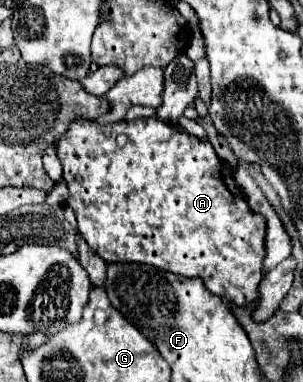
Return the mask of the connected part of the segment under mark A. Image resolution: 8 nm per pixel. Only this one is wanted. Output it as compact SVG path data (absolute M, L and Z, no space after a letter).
M147 117L147 119L137 119L133 123L111 123L111 125L93 125L87 119L77 119L69 125L69 131L57 141L57 155L61 159L63 165L63 179L67 181L69 187L69 199L67 205L75 211L77 215L77 229L79 235L87 241L87 245L101 255L107 263L147 263L153 265L157 269L163 271L171 271L183 277L201 277L205 287L219 295L219 297L227 297L227 301L237 303L237 305L245 305L257 299L257 285L263 279L261 273L261 263L263 263L263 231L265 231L265 223L261 215L251 213L251 209L247 207L247 201L243 199L243 191L239 191L231 167L219 163L215 149L211 147L211 143L199 141L197 137L171 127L169 123L163 123L161 119L155 117Z

